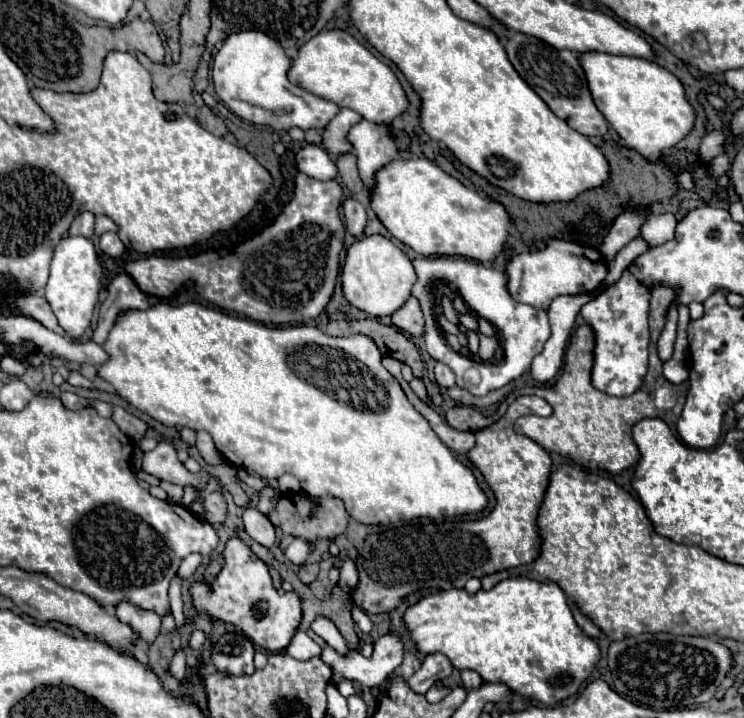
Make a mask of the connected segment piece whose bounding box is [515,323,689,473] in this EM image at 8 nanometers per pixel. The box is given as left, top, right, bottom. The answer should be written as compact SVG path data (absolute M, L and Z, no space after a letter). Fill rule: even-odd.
M583 323L571 335L571 341L569 341L569 347L567 347L567 353L565 353L563 373L555 381L555 385L553 387L521 389L527 395L537 395L537 397L547 399L553 407L551 417L537 417L537 415L519 417L515 421L515 431L519 435L525 435L525 437L533 439L545 451L561 453L563 457L573 459L577 465L581 465L589 471L603 469L603 471L609 471L609 473L619 473L619 471L635 465L637 459L639 459L637 445L633 443L633 437L631 437L633 423L641 421L645 417L661 417L675 429L675 421L677 421L677 417L683 409L689 383L687 381L681 383L681 385L667 383L667 379L663 379L661 371L657 371L657 367L661 369L663 363L659 361L657 355L653 355L651 367L649 367L649 373L647 373L643 385L629 397L611 397L607 393L597 391L591 385L591 365L593 365L591 351L593 351L593 331L591 331L589 325ZM661 385L669 385L677 391L677 407L671 409L671 411L661 411L653 403L653 391Z

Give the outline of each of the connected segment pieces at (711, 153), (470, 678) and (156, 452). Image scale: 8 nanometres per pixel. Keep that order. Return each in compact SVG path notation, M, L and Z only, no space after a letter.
M713 131L713 133L709 133L707 135L709 139L703 139L703 143L701 143L701 147L699 147L699 159L703 161L703 163L707 163L707 161L711 161L713 157L717 157L719 153L723 153L723 147L725 147L725 143L727 143L727 133L723 133L723 131Z
M461 671L461 679L463 679L463 687L465 687L467 691L477 689L477 687L483 683L481 675L475 673L475 671Z
M161 441L153 451L147 451L143 455L143 463L141 469L157 479L163 481L171 481L177 485L195 485L197 489L203 489L203 485L207 483L209 475L205 471L201 471L199 475L189 473L183 463L177 459L177 451L169 441Z

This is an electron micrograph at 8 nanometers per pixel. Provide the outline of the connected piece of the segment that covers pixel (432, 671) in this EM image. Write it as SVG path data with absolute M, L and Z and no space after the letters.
M441 653L427 655L421 663L421 667L415 671L415 675L409 679L409 687L417 691L429 691L437 681L443 681L453 671L449 659Z

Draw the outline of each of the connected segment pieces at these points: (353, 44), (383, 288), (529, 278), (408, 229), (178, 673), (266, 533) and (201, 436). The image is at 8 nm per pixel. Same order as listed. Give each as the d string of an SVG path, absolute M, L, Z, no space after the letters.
M341 29L321 31L299 47L297 57L291 61L289 81L311 91L317 97L349 107L363 119L373 123L391 123L407 109L407 97L395 73L365 49L355 37Z
M365 235L347 247L345 263L341 269L343 297L353 307L365 311L371 317L383 317L397 311L411 295L415 279L415 269L409 257L383 235Z
M555 239L549 241L543 249L513 255L507 261L505 273L507 291L515 301L533 305L537 309L549 309L549 303L559 295L577 295L597 289L607 275L607 265L597 249Z
M423 157L393 159L383 165L375 171L375 185L367 195L385 229L419 255L461 255L489 261L505 245L509 215L503 205L483 199Z
M179 651L179 653L175 653L175 657L169 665L169 673L179 681L183 681L183 661L185 661L185 655Z
M247 507L243 511L243 525L245 525L245 531L257 543L261 543L265 547L273 547L273 543L275 543L275 527L271 525L267 515L257 511L255 507Z
M197 431L197 443L195 443L195 447L199 449L199 453L201 453L201 457L205 459L207 465L221 465L223 463L223 457L215 449L215 445L211 441L211 435L207 431Z

